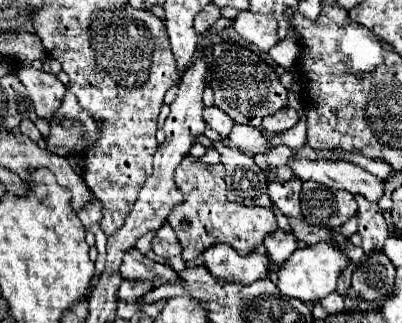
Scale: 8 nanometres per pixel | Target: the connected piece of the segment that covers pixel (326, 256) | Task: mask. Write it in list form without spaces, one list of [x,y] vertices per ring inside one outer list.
[[[318,242],[314,246],[298,248],[278,270],[278,288],[282,294],[290,298],[298,298],[302,302],[320,302],[324,296],[336,290],[336,280],[340,272],[348,266],[350,258],[332,242]]]

